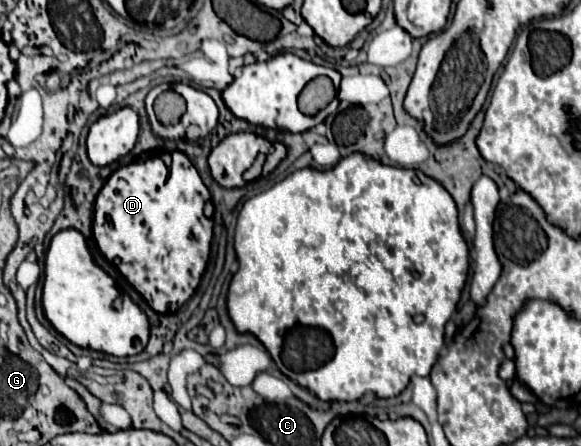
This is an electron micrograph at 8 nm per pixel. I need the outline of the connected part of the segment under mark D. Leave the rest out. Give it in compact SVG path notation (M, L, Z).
M179 150L171 152L171 164L163 162L161 152L141 154L137 162L115 170L97 196L93 212L93 236L99 250L159 314L177 312L193 296L201 282L213 238L213 220L203 214L203 206L209 202L209 198L211 194L197 168L187 154Z

